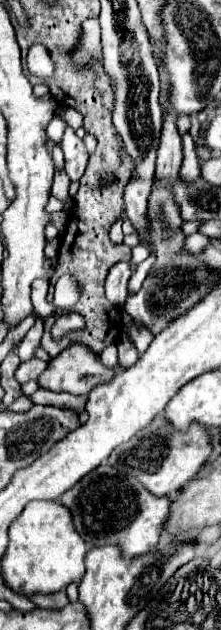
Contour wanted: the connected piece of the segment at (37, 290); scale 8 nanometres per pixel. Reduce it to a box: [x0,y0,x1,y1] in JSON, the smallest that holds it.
[31,280,55,320]

